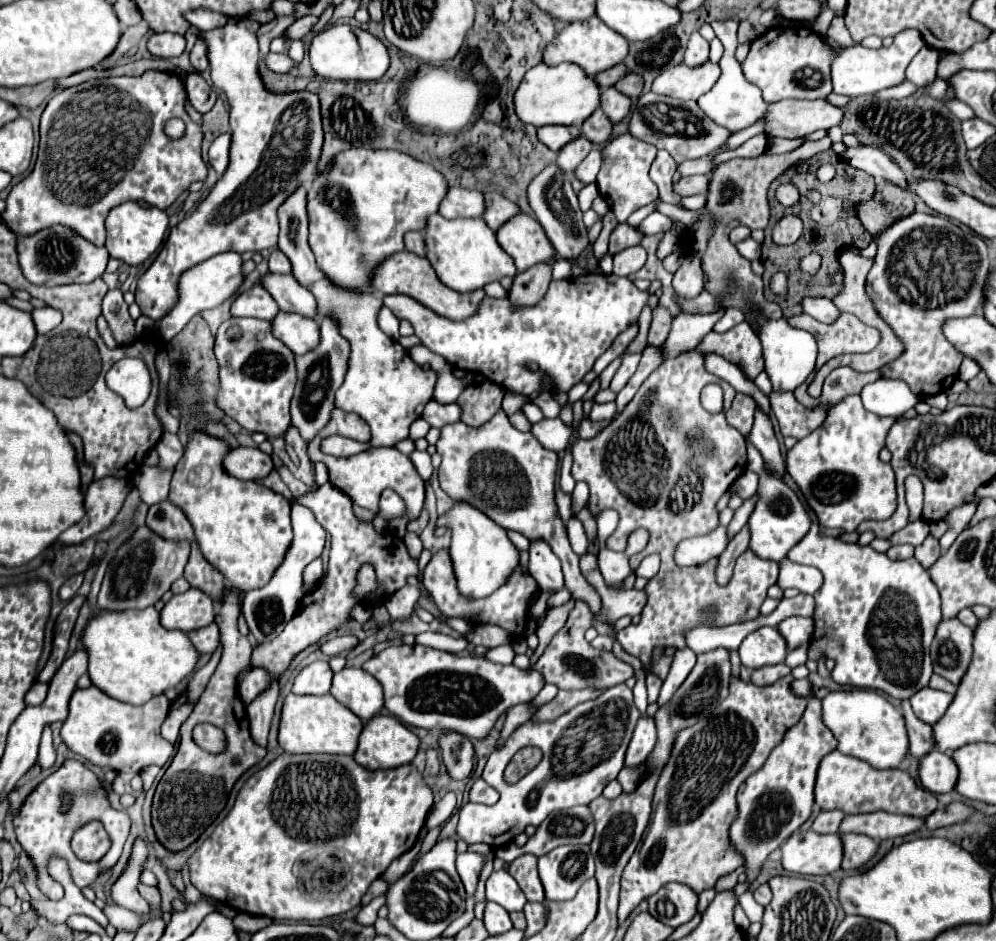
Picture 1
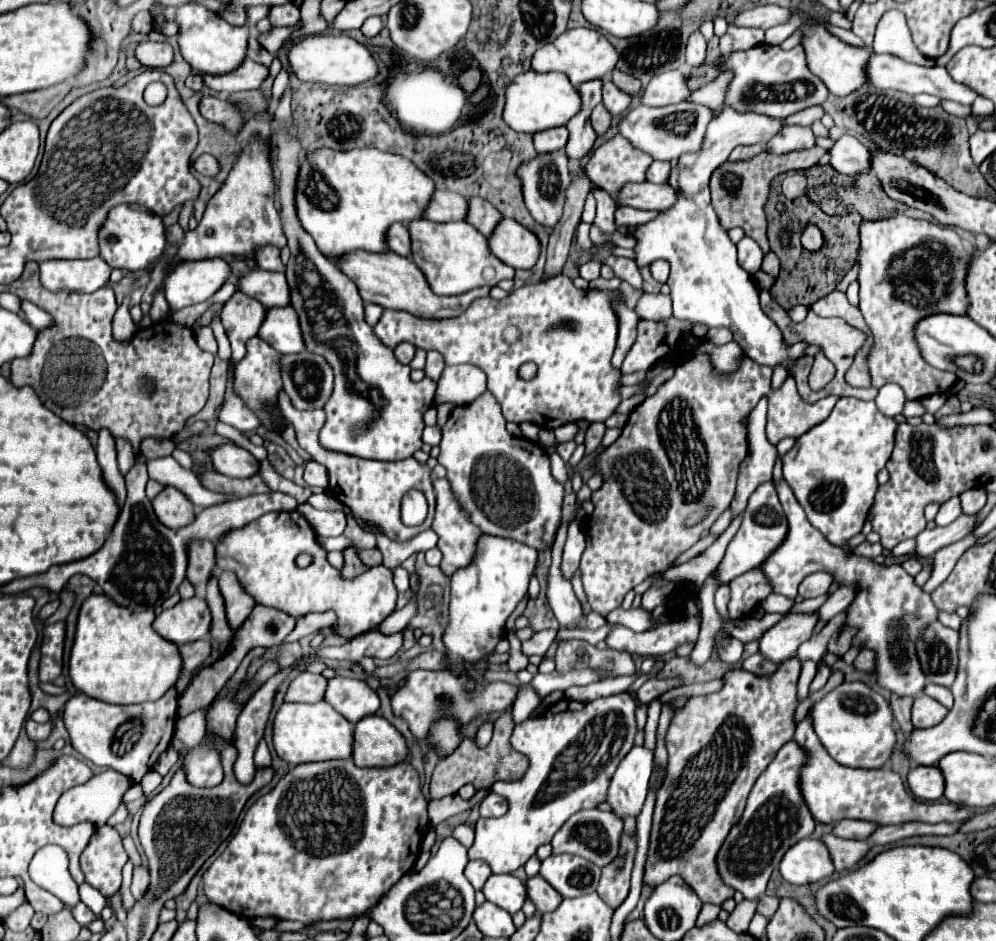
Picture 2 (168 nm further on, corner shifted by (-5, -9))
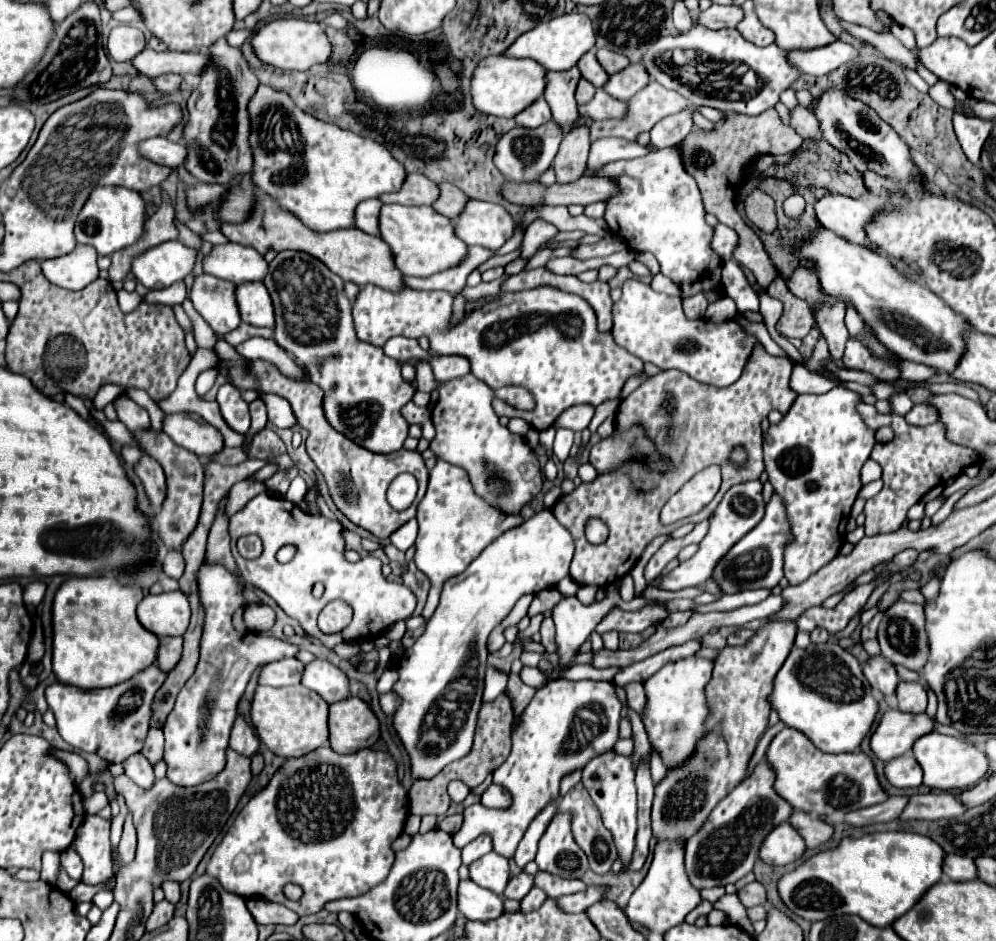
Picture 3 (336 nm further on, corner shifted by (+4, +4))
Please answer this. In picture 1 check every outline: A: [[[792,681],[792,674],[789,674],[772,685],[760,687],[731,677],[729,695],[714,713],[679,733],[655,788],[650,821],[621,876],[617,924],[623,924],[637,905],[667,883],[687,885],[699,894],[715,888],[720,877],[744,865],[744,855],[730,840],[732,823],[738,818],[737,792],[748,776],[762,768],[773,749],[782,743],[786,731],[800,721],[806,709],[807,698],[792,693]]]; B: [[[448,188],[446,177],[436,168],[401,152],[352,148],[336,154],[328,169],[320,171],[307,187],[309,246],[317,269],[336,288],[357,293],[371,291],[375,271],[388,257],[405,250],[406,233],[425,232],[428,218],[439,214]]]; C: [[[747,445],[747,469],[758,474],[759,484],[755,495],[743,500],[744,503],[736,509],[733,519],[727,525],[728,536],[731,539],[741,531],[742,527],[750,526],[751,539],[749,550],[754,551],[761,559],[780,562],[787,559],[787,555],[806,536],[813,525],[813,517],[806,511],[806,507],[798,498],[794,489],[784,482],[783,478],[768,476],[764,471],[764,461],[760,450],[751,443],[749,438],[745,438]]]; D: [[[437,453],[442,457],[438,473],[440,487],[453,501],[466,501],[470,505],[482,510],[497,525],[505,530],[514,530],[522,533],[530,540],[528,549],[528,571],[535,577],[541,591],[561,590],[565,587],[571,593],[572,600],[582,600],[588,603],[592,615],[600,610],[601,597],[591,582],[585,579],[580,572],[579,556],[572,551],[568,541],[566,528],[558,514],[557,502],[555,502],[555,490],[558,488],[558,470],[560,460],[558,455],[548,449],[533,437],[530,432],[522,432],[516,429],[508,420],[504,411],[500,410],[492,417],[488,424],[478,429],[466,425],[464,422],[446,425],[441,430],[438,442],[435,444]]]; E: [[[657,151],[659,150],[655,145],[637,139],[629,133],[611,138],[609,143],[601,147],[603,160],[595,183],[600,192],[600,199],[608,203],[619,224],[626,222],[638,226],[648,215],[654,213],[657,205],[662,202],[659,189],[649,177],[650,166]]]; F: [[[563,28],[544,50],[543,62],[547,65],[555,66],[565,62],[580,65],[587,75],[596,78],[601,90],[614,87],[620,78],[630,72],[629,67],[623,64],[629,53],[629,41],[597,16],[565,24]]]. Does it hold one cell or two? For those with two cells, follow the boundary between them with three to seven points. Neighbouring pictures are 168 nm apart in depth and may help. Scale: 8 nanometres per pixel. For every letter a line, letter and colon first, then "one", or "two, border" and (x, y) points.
A: one
B: one
C: two, border (758, 491), (757, 501), (747, 523)
D: two, border (530, 540), (541, 537), (547, 543), (560, 562), (565, 585)
E: two, border (658, 197), (637, 208), (624, 221)
F: two, border (622, 63), (619, 62), (606, 68), (594, 76)

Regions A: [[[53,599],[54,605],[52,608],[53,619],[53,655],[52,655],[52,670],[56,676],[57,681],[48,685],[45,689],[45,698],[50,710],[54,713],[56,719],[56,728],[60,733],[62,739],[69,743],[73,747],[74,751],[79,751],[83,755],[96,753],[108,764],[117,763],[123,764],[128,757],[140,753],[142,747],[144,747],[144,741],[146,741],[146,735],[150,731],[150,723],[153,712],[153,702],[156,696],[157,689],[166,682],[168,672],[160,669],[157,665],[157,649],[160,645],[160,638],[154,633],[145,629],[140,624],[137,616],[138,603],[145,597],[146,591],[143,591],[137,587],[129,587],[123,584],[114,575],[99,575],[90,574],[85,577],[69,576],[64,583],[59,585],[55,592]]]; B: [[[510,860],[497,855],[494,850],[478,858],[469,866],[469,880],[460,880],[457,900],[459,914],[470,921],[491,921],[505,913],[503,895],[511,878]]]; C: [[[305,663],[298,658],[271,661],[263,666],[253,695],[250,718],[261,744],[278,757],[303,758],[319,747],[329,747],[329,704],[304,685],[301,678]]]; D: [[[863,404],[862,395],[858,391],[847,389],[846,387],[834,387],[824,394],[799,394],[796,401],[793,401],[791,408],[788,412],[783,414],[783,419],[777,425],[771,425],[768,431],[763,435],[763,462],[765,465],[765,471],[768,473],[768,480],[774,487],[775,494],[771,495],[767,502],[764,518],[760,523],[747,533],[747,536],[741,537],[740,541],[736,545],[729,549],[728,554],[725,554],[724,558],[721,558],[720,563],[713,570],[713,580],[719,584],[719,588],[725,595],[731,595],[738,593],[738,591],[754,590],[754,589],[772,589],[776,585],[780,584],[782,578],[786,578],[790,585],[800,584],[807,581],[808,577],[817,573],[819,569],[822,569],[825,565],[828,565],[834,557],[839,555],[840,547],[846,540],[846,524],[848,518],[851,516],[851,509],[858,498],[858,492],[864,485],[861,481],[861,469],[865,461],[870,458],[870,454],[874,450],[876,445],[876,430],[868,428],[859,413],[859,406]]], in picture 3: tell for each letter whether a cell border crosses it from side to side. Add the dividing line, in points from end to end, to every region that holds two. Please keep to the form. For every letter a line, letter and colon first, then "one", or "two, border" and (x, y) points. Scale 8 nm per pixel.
A: two, border (156, 664), (149, 664), (131, 678), (112, 686), (83, 689), (57, 680)
B: two, border (469, 880), (471, 879), (502, 897)
C: two, border (259, 684), (269, 686), (300, 684)
D: two, border (775, 494), (784, 502), (792, 538), (784, 549), (785, 577)

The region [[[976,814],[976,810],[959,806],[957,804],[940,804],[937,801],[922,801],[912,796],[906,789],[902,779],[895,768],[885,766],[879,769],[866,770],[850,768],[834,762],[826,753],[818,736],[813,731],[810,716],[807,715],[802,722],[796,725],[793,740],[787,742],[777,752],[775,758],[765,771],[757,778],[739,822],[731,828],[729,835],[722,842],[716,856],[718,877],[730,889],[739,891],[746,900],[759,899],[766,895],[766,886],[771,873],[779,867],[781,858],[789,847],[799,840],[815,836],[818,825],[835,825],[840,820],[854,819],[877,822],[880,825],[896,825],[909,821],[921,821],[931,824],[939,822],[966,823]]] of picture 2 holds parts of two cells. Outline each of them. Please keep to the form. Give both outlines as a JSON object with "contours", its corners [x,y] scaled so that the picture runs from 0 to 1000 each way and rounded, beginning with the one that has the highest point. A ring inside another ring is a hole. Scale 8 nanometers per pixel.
{"contours":[[[[813,761],[799,770],[796,787],[801,796],[809,801],[801,824],[801,836],[804,847],[812,859],[818,875],[838,877],[843,871],[857,870],[881,874],[884,877],[900,877],[913,872],[925,872],[935,876],[943,874],[970,875],[980,865],[980,861],[961,854],[944,854],[941,851],[926,851],[916,846],[910,838],[899,816],[889,814],[883,817],[869,818],[853,816],[837,810],[829,800],[821,782],[816,777]]],[[[794,786],[780,799],[768,819],[760,827],[742,874],[734,880],[719,910],[721,932],[733,945],[742,947],[749,956],[769,951],[774,928],[782,921],[792,900],[802,893],[818,888],[818,875],[804,847],[801,824],[809,801]]]]}

